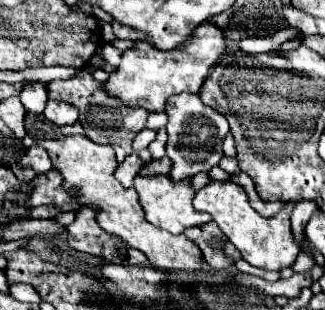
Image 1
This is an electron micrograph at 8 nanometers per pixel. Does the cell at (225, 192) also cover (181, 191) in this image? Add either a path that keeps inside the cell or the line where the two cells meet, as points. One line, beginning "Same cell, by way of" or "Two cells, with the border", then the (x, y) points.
Two cells, with the border (196, 192), (195, 198), (193, 199), (193, 207), (197, 211), (209, 213), (209, 215), (211, 215), (212, 217), (212, 220)

